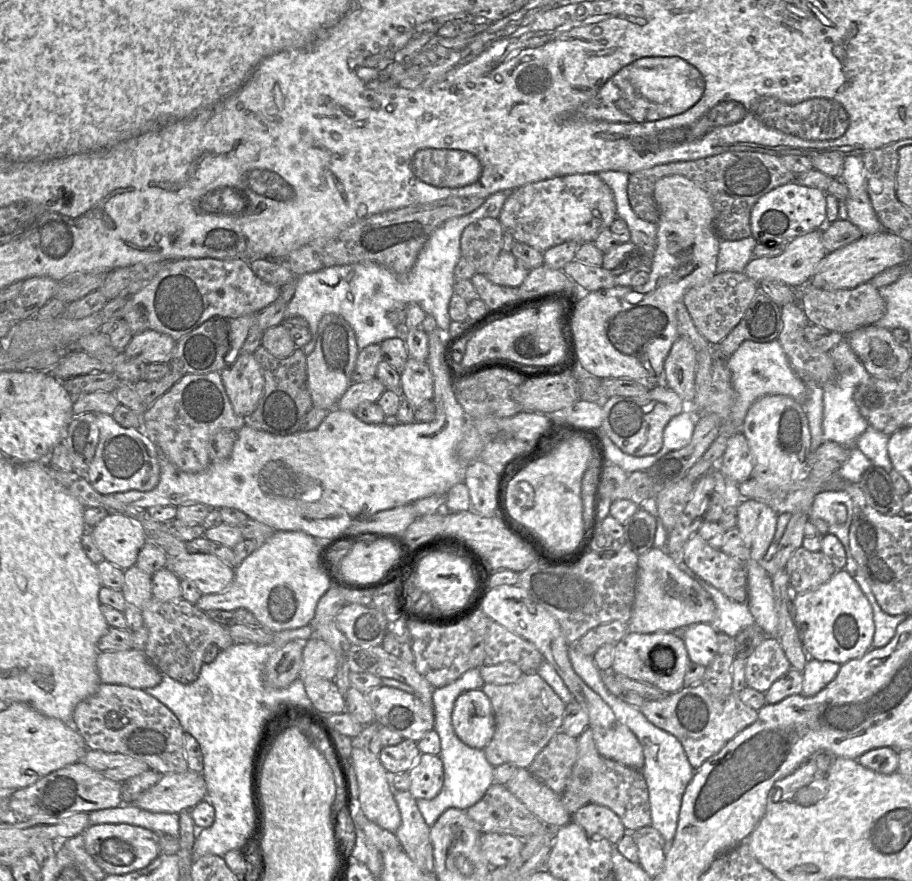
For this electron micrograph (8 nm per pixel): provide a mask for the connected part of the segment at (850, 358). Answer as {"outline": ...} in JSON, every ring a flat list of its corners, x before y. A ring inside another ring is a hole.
{"outline":[[846,339,833,347,829,354,834,361,836,377,822,387,823,441,832,441,846,447,853,447,855,441,869,426,854,401,854,392,859,385,867,383,872,376,852,351]]}

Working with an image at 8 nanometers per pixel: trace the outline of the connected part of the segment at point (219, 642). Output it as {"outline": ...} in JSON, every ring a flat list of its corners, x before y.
{"outline":[[152,597,141,609,141,614,143,626,149,631,145,655,162,674,183,684,189,684,198,678,209,645,224,650,234,644,226,627,213,621,206,612,183,598,160,601]]}

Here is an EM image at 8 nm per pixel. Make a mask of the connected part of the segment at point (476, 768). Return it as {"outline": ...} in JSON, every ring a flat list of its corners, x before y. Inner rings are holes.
{"outline":[[472,668,452,683,433,689,434,730,441,742,440,758,443,763,444,783,436,797,416,799,418,809,429,827,449,808,467,810,473,806,494,782,494,767,487,761,484,750,464,744,456,735,452,725,452,711,456,698,465,691,481,689,484,684,479,668]]}

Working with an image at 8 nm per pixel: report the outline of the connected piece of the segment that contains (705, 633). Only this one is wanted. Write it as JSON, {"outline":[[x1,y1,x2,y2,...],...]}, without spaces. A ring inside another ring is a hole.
{"outline":[[696,623,688,626,683,641,689,660,706,668,718,651,717,634,718,631,710,624]]}

